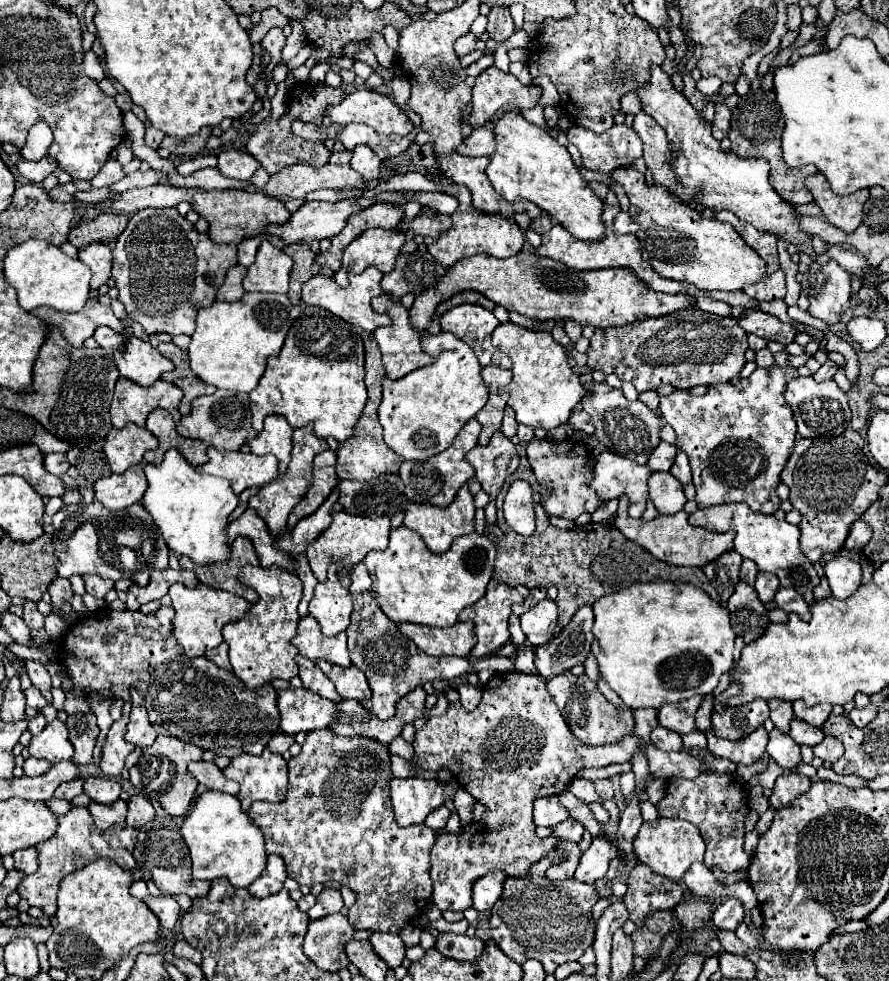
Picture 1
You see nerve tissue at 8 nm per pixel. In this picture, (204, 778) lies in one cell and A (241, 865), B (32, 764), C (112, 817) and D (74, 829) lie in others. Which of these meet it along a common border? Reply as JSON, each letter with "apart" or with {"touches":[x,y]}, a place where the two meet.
{"A":{"touches":[221,791]},"B":"apart","C":"apart","D":"apart"}

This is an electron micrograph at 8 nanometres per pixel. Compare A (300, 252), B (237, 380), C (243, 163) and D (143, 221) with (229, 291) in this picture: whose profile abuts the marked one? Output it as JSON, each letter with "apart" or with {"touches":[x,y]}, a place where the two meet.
{"A":"apart","B":{"touches":[231,301]},"C":"apart","D":{"touches":[224,280]}}

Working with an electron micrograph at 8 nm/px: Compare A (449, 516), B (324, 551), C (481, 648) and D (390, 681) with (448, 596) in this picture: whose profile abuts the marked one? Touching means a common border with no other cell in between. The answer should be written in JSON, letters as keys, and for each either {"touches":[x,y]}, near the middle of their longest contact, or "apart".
{"A":{"touches":[427,545]},"B":{"touches":[382,549]},"C":{"touches":[476,601]},"D":{"touches":[375,596]}}

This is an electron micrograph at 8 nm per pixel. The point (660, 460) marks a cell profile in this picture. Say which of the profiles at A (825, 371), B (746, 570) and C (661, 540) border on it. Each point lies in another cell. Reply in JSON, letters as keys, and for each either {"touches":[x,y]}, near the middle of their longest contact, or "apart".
{"A":"apart","B":"apart","C":"apart"}

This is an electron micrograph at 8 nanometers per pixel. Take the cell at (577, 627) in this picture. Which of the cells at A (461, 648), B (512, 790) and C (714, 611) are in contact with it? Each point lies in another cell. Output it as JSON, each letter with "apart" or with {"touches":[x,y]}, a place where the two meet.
{"A":"apart","B":{"touches":[541,676]},"C":{"touches":[591,628]}}

